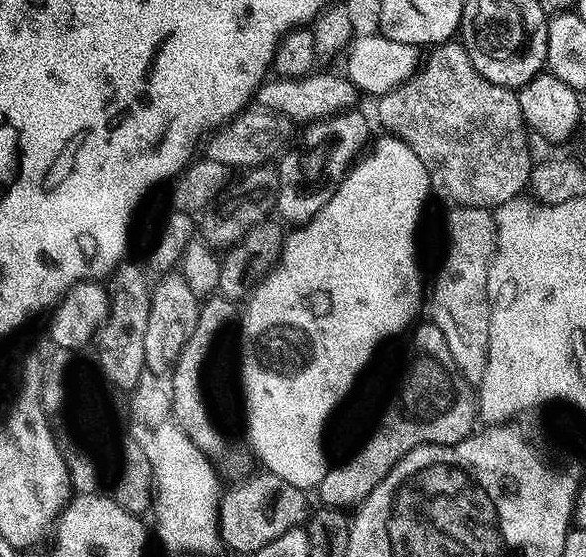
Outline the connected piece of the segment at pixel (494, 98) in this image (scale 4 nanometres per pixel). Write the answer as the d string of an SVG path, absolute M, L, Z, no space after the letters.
M462 41L444 42L428 54L431 55L422 59L414 76L378 99L379 122L387 129L384 131L417 152L417 160L427 169L432 195L446 204L494 208L520 197L528 189L533 159L527 147L529 127L523 121L518 93L485 80L473 68Z

